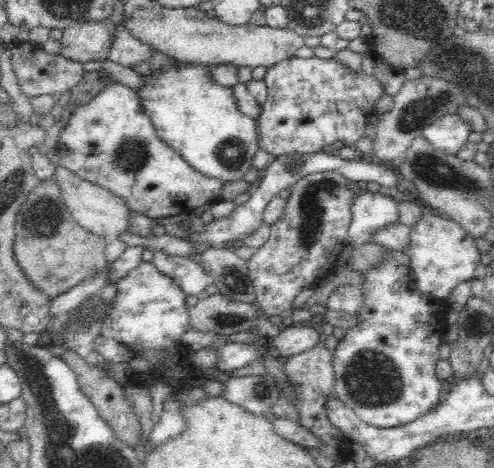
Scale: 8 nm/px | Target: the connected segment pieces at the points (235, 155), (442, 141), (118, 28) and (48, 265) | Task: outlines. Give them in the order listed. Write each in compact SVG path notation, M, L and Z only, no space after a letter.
M182 63L178 68L164 66L143 78L144 86L137 93L144 112L170 149L205 177L225 183L245 176L259 149L257 121L240 112L230 87L211 80L211 67Z
M456 113L441 116L420 132L436 150L444 151L448 155L456 155L468 142L471 130Z
M123 18L114 23L114 40L108 48L106 63L118 63L126 68L133 69L135 65L145 62L154 54L153 46L132 36L128 27L123 23Z
M54 176L39 180L38 186L20 205L14 222L14 237L12 251L16 263L49 301L107 266L104 247L108 240L82 228L72 217Z

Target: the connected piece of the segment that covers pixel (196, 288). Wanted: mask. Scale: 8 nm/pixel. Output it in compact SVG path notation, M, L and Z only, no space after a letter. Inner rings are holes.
M144 246L153 254L152 264L166 276L172 278L187 296L204 295L206 286L213 283L213 278L203 269L197 259L178 255L166 255L161 250Z

